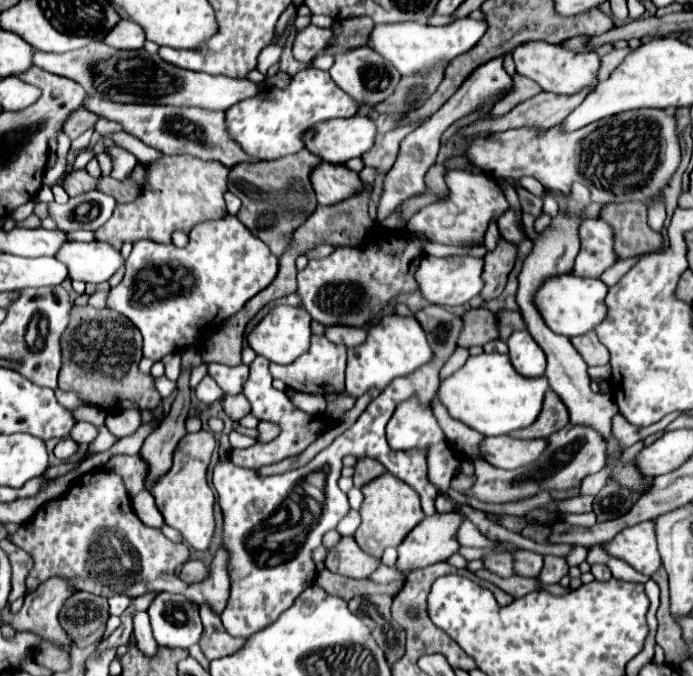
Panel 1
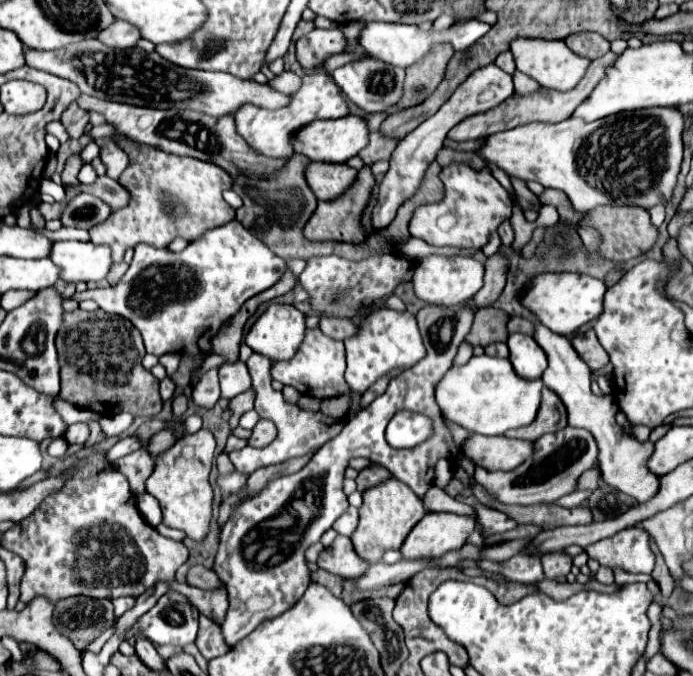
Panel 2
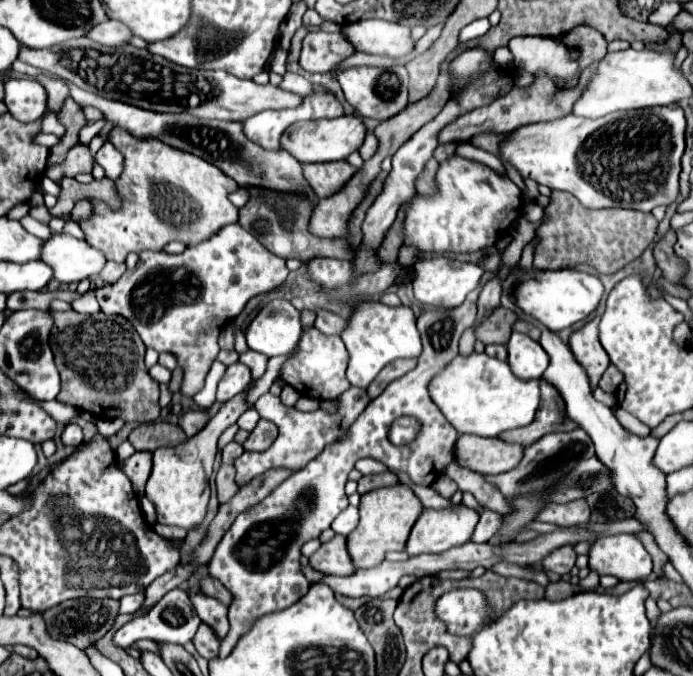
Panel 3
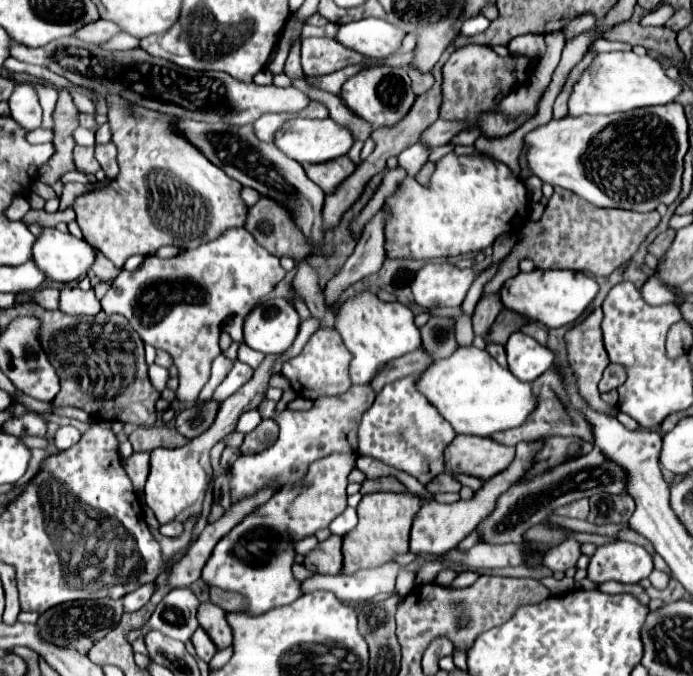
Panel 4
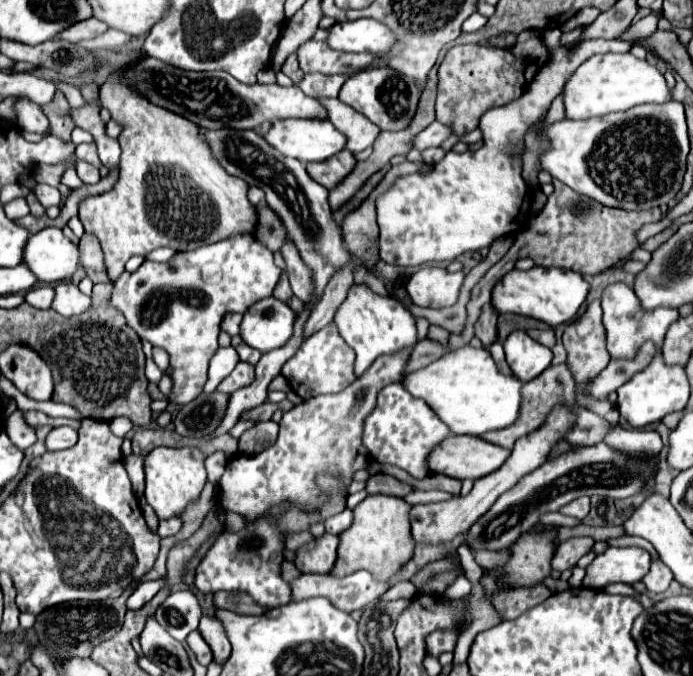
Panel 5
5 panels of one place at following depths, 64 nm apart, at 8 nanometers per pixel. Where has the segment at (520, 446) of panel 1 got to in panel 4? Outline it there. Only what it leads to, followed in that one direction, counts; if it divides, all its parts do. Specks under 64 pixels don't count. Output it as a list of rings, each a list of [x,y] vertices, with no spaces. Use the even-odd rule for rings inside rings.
[[[460,434],[448,444],[448,452],[444,452],[444,470],[488,480],[508,468],[514,454],[516,450],[512,446],[498,444],[490,438]]]

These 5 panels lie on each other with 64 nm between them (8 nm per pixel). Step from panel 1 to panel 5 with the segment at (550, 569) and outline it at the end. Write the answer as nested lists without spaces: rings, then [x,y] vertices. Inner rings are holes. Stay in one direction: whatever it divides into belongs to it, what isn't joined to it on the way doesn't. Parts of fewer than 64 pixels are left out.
[[[582,536],[582,538],[568,538],[564,540],[558,548],[556,548],[556,554],[552,558],[552,568],[554,570],[568,570],[568,568],[574,568],[576,562],[588,554],[594,546],[594,538],[588,538],[588,536]]]

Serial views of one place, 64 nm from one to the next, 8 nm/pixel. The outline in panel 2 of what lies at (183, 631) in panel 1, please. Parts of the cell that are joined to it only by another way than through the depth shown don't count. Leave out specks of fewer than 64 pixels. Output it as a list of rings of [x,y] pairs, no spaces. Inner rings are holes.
[[[168,592],[130,628],[132,638],[140,634],[148,636],[154,644],[184,648],[196,640],[198,616],[186,596],[180,592]]]

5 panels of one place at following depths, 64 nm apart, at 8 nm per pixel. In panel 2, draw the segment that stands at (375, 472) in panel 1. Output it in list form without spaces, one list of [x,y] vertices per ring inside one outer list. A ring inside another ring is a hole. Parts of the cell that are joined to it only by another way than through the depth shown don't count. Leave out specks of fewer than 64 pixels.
[[[372,464],[370,468],[360,470],[360,474],[358,474],[358,478],[356,478],[356,482],[358,482],[358,490],[364,492],[364,490],[368,490],[368,488],[372,488],[372,486],[378,486],[378,484],[384,482],[386,478],[392,478],[392,474],[390,474],[384,466]]]

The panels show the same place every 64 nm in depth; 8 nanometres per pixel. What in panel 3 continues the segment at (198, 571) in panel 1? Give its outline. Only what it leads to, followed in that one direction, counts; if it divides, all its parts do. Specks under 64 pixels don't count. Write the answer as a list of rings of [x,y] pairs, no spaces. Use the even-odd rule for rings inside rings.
[[[206,576],[206,578],[202,580],[202,592],[204,592],[206,596],[216,596],[216,600],[220,600],[220,602],[226,604],[226,606],[232,604],[232,594],[230,594],[220,582],[216,582],[216,580],[210,578],[210,576]]]

